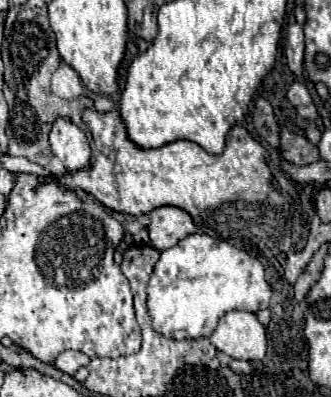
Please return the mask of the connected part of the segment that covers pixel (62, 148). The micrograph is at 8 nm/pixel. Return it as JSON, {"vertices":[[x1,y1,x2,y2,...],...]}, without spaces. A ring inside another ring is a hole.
{"vertices":[[57,117,53,121,49,133,49,145,53,155,61,159,65,169,77,171,89,165,89,157,91,157,89,141,85,133,67,117]]}

